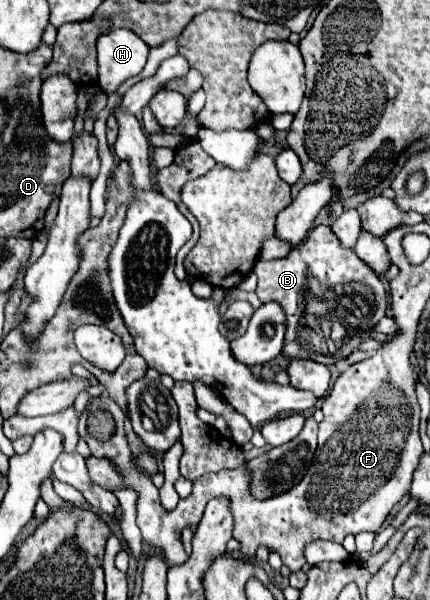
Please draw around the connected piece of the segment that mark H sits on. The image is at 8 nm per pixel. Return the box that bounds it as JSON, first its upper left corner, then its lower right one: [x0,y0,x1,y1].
[98,30,148,94]

